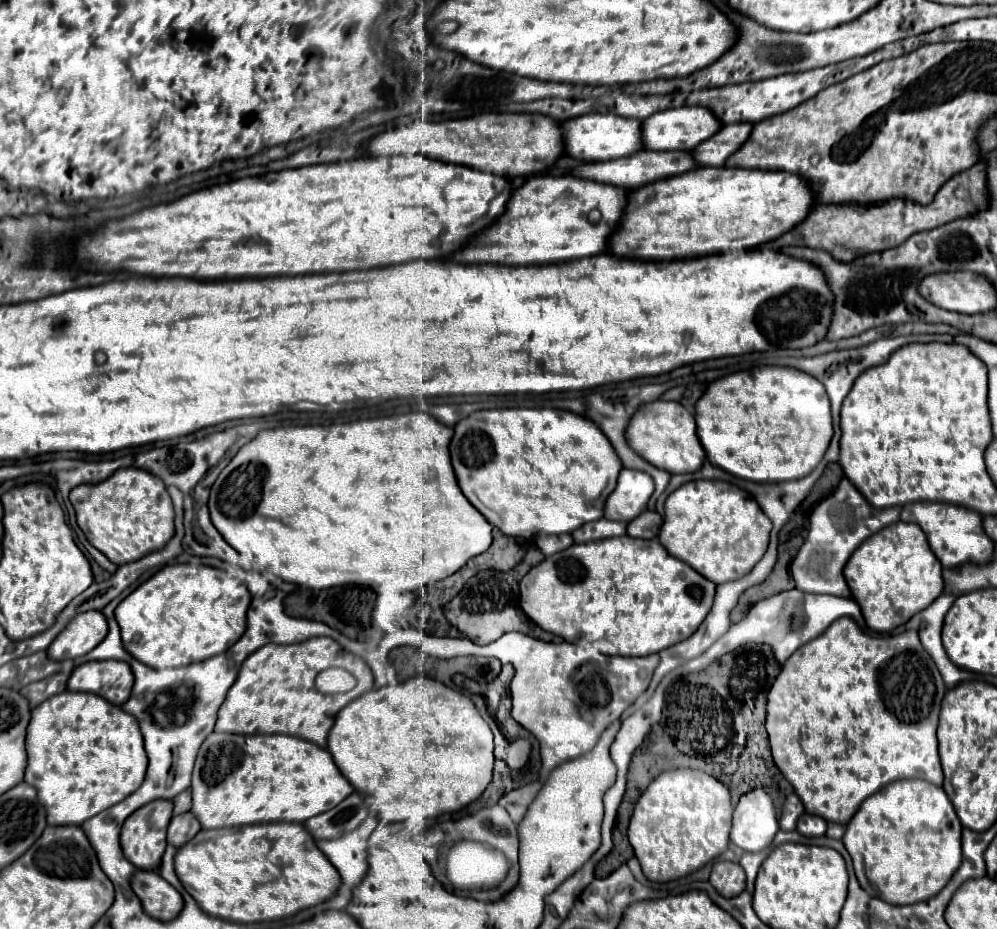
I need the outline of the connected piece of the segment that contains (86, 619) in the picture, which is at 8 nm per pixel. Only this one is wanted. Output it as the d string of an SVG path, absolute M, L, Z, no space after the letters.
M100 610L82 612L68 622L62 634L58 634L58 638L48 648L48 654L54 660L74 660L96 648L106 638L106 634L108 624Z

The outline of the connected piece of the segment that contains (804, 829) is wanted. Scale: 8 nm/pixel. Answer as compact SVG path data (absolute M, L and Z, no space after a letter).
M802 814L796 828L802 836L822 836L826 832L826 820L814 814Z

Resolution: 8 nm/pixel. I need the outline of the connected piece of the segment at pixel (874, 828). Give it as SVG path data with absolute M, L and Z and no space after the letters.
M896 780L884 786L880 792L872 794L862 802L854 818L846 824L846 834L842 838L848 854L854 862L854 872L860 886L876 898L890 904L914 904L938 894L952 874L960 866L962 824L948 800L944 788L930 784L926 780Z

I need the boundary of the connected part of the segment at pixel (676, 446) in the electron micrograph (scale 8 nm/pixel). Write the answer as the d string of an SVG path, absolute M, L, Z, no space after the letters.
M658 400L652 404L640 406L640 410L632 416L632 420L626 428L626 438L628 438L628 444L642 458L646 458L650 464L654 464L662 470L668 470L670 474L694 472L706 460L706 452L696 434L694 416L678 402Z

